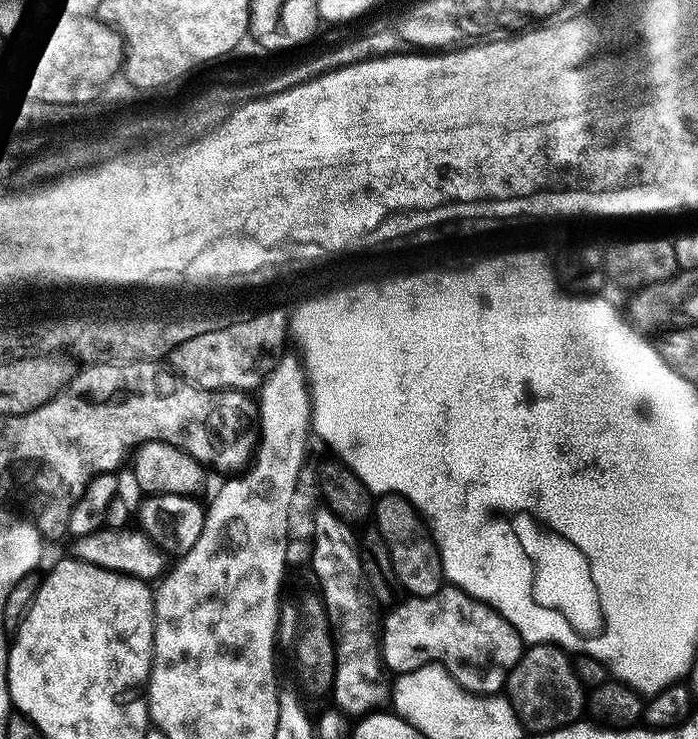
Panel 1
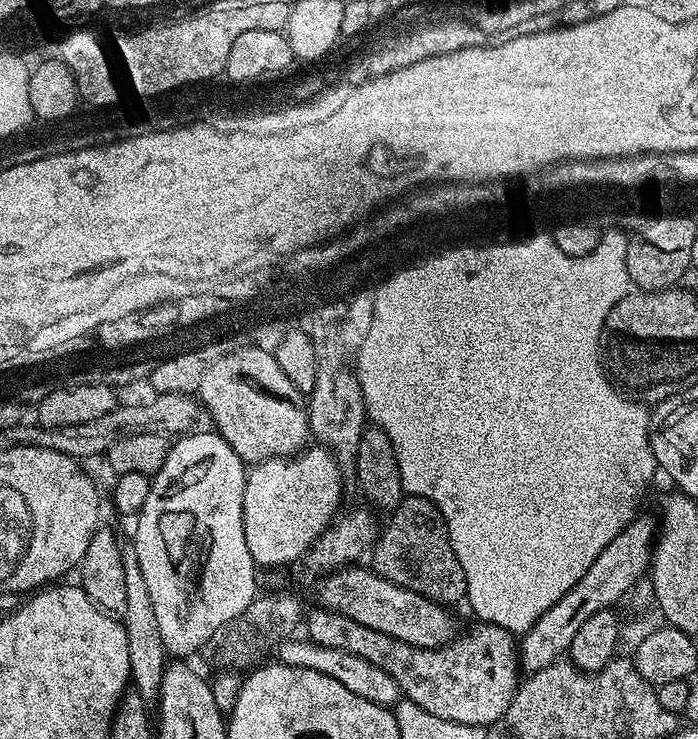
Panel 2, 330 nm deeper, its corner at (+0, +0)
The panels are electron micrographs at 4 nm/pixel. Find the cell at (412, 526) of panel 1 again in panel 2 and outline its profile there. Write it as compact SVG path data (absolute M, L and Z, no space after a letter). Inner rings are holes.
M405 495L399 506L387 513L385 520L388 521L385 524L383 521L376 543L370 549L370 557L372 556L371 570L380 575L382 579L388 579L415 594L424 595L426 599L433 600L436 604L452 606L450 604L456 604L459 600L461 603L468 594L466 574L462 574L462 566L450 546L450 538L440 511L426 498Z

